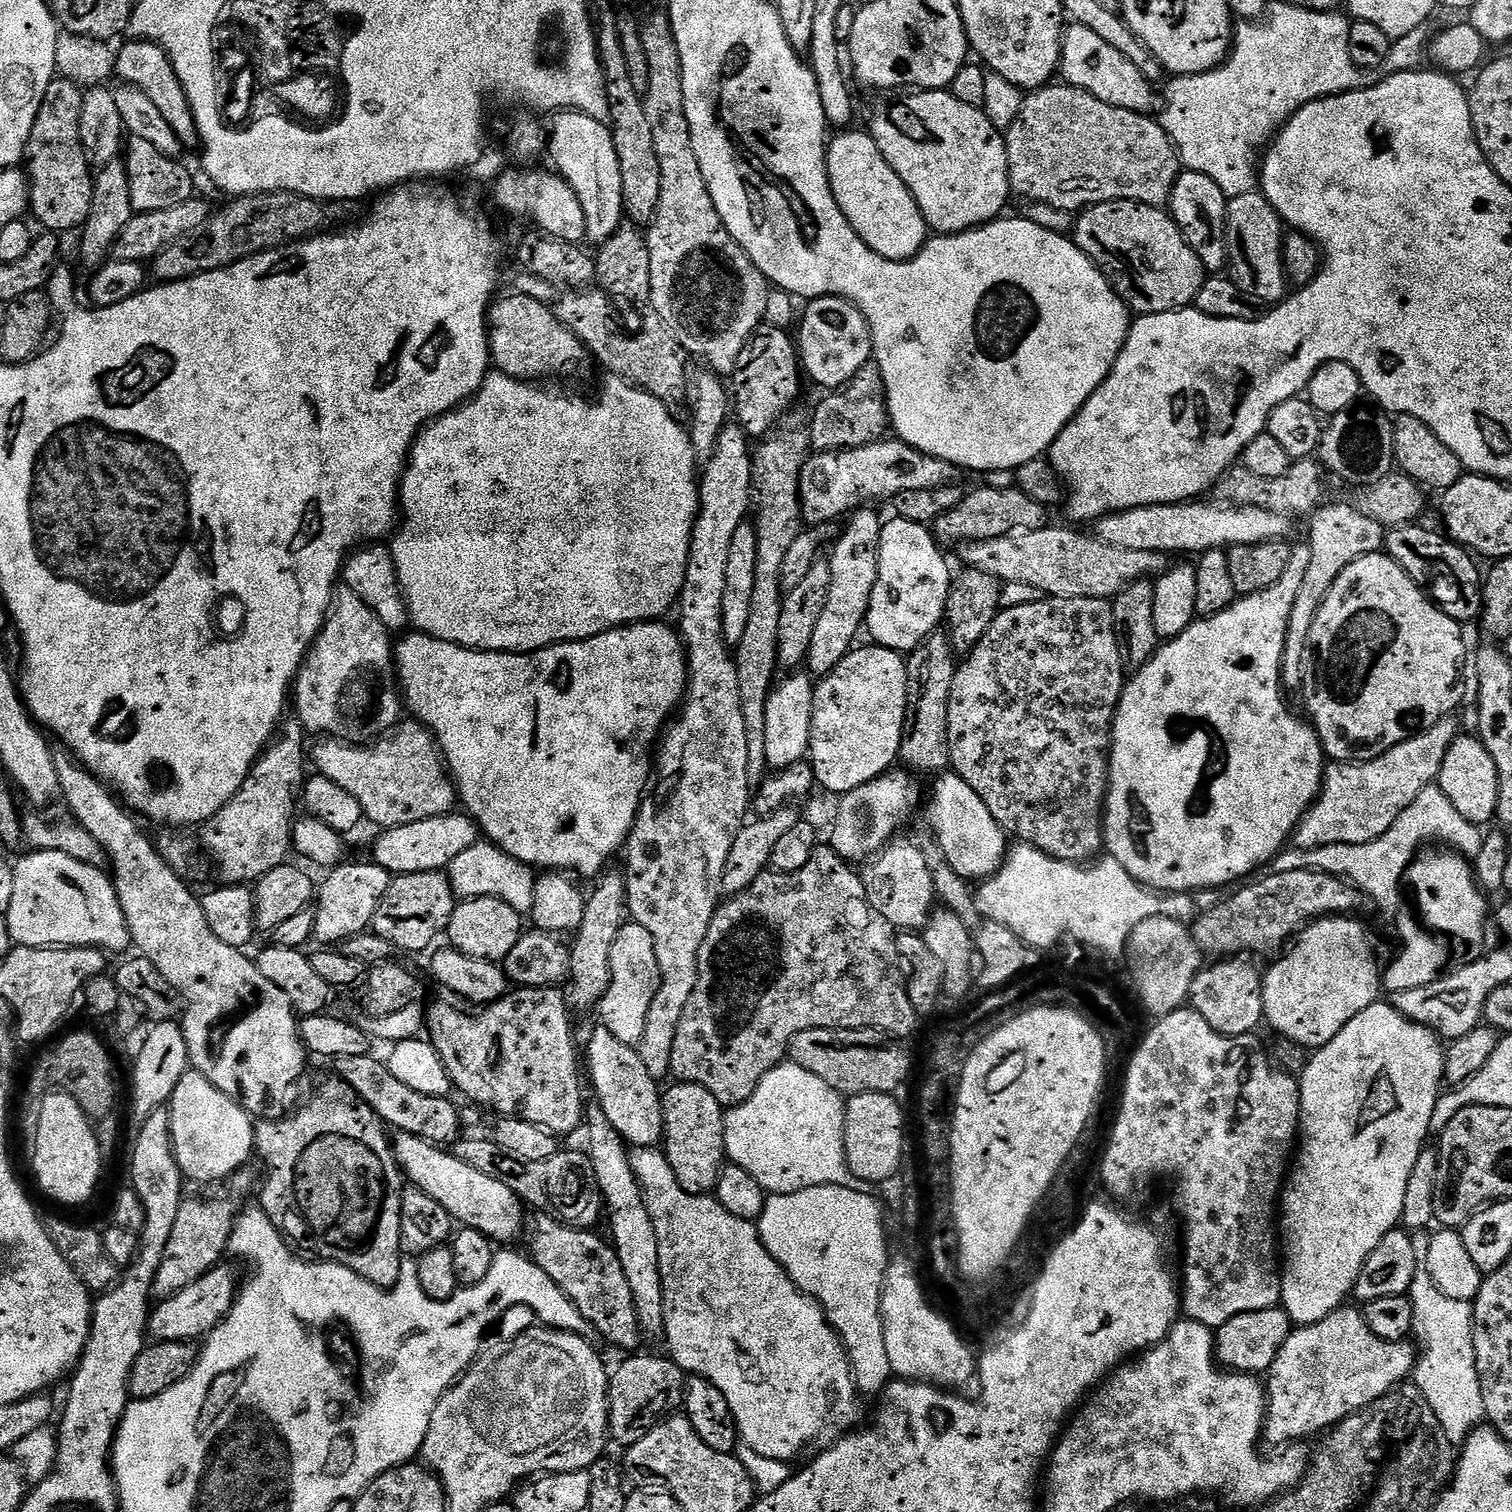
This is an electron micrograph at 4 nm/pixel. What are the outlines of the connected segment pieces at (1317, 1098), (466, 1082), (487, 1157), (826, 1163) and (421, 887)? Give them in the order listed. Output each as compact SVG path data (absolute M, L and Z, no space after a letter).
M1377 1002L1370 1005L1366 1010L1362 1010L1362 1014L1358 1014L1358 1018L1354 1018L1349 1024L1336 1035L1336 1037L1326 1046L1315 1049L1311 1053L1312 1061L1304 1068L1304 1073L1299 1073L1300 1082L1300 1131L1298 1133L1298 1155L1295 1157L1294 1163L1290 1168L1290 1175L1286 1180L1286 1187L1281 1191L1278 1201L1278 1236L1282 1241L1282 1294L1280 1295L1280 1304L1288 1311L1288 1317L1291 1318L1293 1325L1313 1324L1314 1322L1322 1322L1322 1318L1326 1318L1333 1312L1335 1308L1341 1307L1345 1303L1347 1296L1353 1295L1356 1283L1360 1277L1362 1266L1366 1262L1366 1258L1374 1250L1374 1246L1378 1246L1378 1242L1382 1242L1382 1238L1386 1234L1390 1234L1392 1229L1401 1223L1400 1215L1402 1214L1402 1202L1406 1198L1406 1182L1410 1182L1410 1170L1414 1170L1414 1162L1418 1162L1418 1154L1426 1146L1424 1140L1430 1136L1432 1127L1430 1126L1430 1118L1434 1114L1434 1106L1442 1095L1442 1081L1444 1080L1444 1048L1442 1047L1441 1037L1435 1032L1431 1032L1428 1028L1423 1028L1421 1024L1415 1024L1413 1020L1407 1020L1402 1013L1398 1011L1391 1003Z
M559 987L554 988L516 988L507 994L495 1000L492 1004L485 1004L479 1010L468 1010L472 1012L459 1012L452 1004L440 1000L437 1004L428 1004L426 1008L426 1036L434 1046L438 1058L442 1058L442 1066L446 1066L446 1074L452 1079L452 1087L458 1093L468 1099L473 1105L481 1109L493 1108L500 1112L501 1117L517 1116L523 1120L529 1120L535 1124L541 1124L553 1134L560 1132L572 1132L576 1127L583 1125L586 1120L586 1103L584 1104L584 1092L580 1089L580 1080L582 1084L582 1066L576 1062L576 1046L572 1042L572 1024L568 1021L570 1009L565 993Z
M472 1136L469 1140L461 1138L451 1145L450 1151L453 1156L458 1158L458 1162L470 1166L473 1170L478 1170L481 1174L486 1174L486 1178L494 1178L498 1182L502 1182L502 1186L510 1186L510 1190L514 1190L514 1194L519 1196L525 1205L532 1207L533 1204L536 1210L543 1209L547 1215L553 1216L559 1223L566 1224L570 1228L587 1228L589 1230L595 1229L597 1227L595 1224L599 1220L601 1223L602 1213L605 1211L604 1198L600 1195L600 1187L594 1178L592 1162L583 1151L557 1150L550 1158L542 1158L542 1162L526 1162L522 1158L514 1158L514 1154L510 1154L510 1150L502 1150L502 1146L498 1146L495 1139L483 1140L480 1136Z
M791 1062L779 1064L764 1075L746 1102L725 1111L724 1151L727 1159L742 1166L742 1170L746 1170L746 1174L750 1174L750 1178L754 1178L765 1193L773 1196L794 1194L798 1190L827 1184L856 1187L859 1192L867 1192L869 1184L857 1180L844 1160L845 1103L845 1097L822 1082L818 1074L810 1074L810 1070L802 1070L802 1066Z
M401 873L383 894L370 926L373 933L392 942L395 949L422 952L447 929L457 903L452 884L445 873Z

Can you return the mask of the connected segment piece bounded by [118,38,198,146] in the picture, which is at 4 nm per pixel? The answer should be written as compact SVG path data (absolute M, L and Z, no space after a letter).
M132 38L129 41L129 44L118 48L118 76L120 72L125 85L137 88L142 94L146 94L146 98L150 98L150 102L154 102L154 106L158 106L162 118L166 118L166 122L170 122L170 126L178 134L181 145L195 145L198 140L196 123L186 94L182 90L182 82L178 82L178 74L174 74L168 55L159 44L152 44L149 40Z

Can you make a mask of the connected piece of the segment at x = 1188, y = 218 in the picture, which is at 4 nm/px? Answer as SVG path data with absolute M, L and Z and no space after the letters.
M1185 169L1179 174L1168 203L1168 210L1180 227L1185 240L1203 262L1205 271L1220 274L1228 261L1226 220L1228 199L1222 189L1206 174Z

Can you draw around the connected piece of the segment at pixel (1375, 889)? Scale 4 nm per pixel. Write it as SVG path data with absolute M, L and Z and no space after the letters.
M1434 783L1426 786L1426 790L1422 790L1422 794L1418 794L1418 798L1414 798L1414 802L1410 802L1410 806L1406 806L1406 810L1402 810L1402 814L1398 814L1394 826L1390 826L1390 830L1386 830L1386 834L1361 844L1334 842L1334 846L1318 846L1317 848L1288 846L1274 857L1270 868L1272 872L1278 874L1286 874L1286 870L1316 870L1331 876L1341 877L1347 880L1352 887L1357 888L1367 899L1369 896L1380 907L1382 915L1395 917L1402 908L1400 905L1400 888L1402 892L1402 885L1405 883L1408 868L1415 860L1417 852L1433 842L1439 842L1441 845L1459 852L1465 858L1474 858L1482 851L1484 838L1485 833L1477 825L1471 824L1466 818L1462 818L1462 814L1458 814L1458 810L1454 810L1454 802L1450 802L1450 798L1446 798L1446 794L1440 789L1439 783Z

